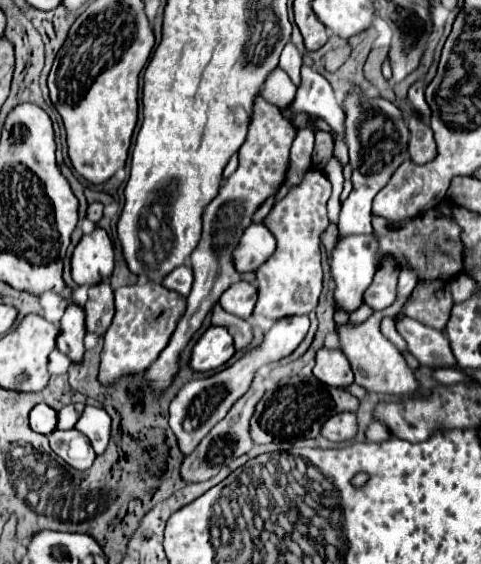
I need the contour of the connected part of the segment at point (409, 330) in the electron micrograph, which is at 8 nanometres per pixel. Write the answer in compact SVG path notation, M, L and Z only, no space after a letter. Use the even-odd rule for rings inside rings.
M403 319L397 323L397 331L409 345L409 353L425 367L431 369L447 369L455 367L455 355L451 351L451 343L443 331L427 327L415 319Z

